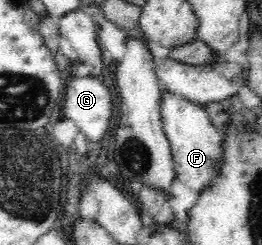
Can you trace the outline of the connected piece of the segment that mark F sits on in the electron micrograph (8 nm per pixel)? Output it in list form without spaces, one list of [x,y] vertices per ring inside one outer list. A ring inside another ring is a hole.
[[[165,89],[160,91],[160,122],[168,138],[175,175],[188,189],[200,194],[219,175],[222,133],[216,131],[202,105],[180,99]]]

